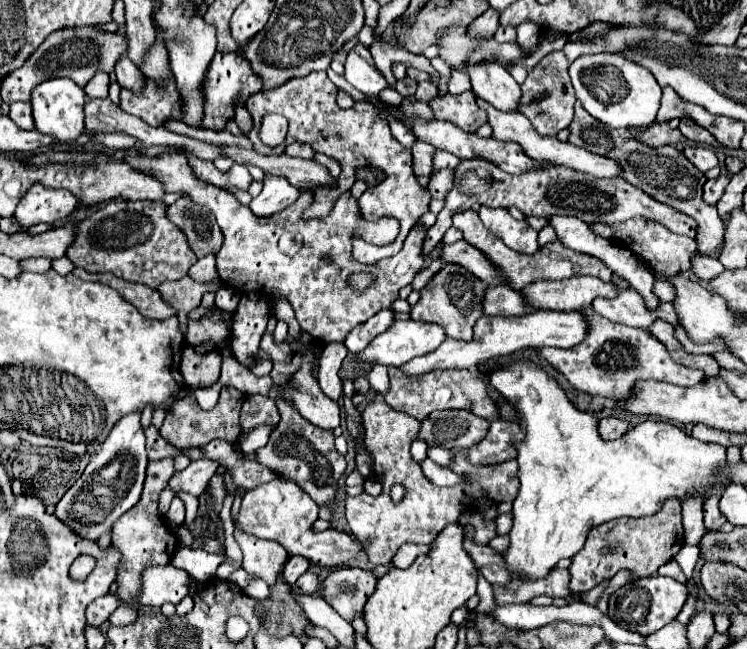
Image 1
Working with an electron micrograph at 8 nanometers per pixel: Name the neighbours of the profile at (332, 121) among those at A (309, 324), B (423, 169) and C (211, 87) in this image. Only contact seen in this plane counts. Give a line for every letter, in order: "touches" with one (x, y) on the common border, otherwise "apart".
A: touches (375, 244)
B: touches (413, 172)
C: touches (251, 95)

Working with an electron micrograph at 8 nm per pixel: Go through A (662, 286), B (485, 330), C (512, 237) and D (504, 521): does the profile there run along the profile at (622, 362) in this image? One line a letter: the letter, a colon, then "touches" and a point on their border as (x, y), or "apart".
A: apart
B: touches (575, 344)
C: apart
D: apart

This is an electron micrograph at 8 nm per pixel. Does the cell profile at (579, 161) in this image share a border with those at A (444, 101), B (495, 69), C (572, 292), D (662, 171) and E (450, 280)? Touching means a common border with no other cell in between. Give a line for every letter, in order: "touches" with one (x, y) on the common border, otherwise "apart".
A: touches (483, 109)
B: touches (494, 107)
C: apart
D: touches (599, 155)
E: apart

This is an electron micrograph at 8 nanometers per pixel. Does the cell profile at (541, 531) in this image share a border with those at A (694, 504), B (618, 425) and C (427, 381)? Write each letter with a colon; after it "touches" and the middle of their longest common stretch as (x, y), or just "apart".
A: touches (691, 496)
B: touches (605, 438)
C: touches (484, 380)

